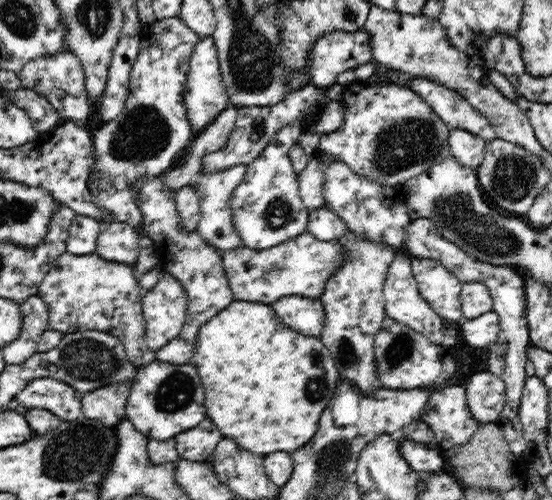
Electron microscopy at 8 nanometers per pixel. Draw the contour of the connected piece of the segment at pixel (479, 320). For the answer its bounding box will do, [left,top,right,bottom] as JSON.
[459,309,500,348]

